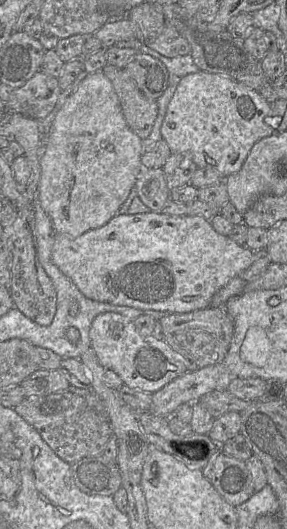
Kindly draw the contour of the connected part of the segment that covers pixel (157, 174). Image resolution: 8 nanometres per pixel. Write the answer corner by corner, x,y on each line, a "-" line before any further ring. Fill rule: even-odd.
162,168
142,169
137,177
135,189
137,197
150,211
162,212
170,199
170,190

